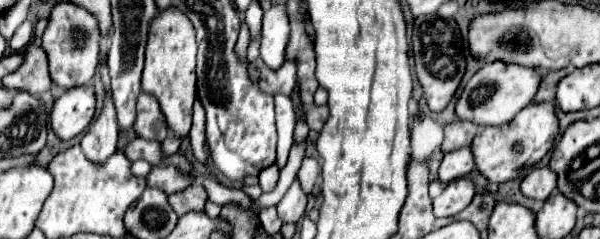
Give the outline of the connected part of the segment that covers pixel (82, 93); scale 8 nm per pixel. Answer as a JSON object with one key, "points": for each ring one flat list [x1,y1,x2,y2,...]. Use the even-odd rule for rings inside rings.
{"points":[[93,86,73,88,61,94,51,112,51,128,61,140,79,136,95,116,97,96]]}

